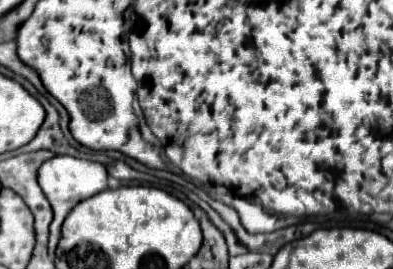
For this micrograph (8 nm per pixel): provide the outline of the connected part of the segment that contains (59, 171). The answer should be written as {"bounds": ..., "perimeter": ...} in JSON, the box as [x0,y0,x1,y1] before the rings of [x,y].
{"bounds":[37,156,107,240],"perimeter":[[[53,156],[49,158],[45,164],[41,164],[39,174],[37,174],[39,186],[43,190],[43,194],[47,196],[51,208],[53,208],[53,222],[51,222],[51,240],[55,236],[59,236],[61,224],[65,220],[65,216],[85,198],[95,196],[97,192],[103,192],[107,188],[107,170],[103,164],[99,162],[91,162],[91,160],[79,160],[73,156]]]}

